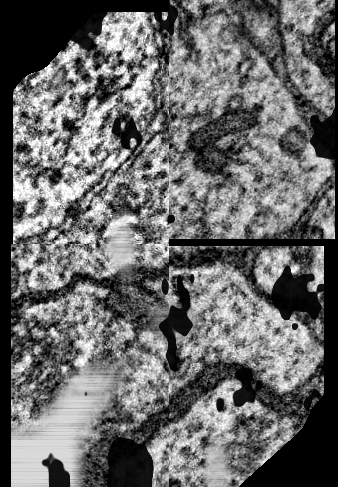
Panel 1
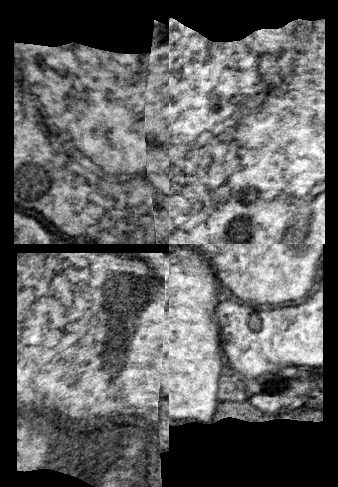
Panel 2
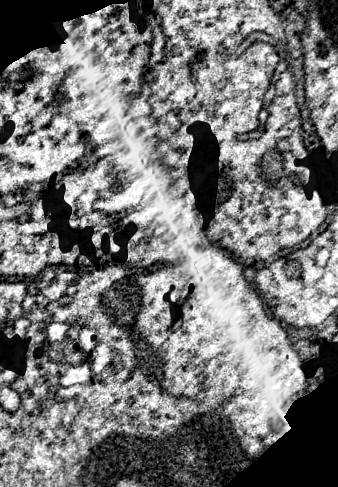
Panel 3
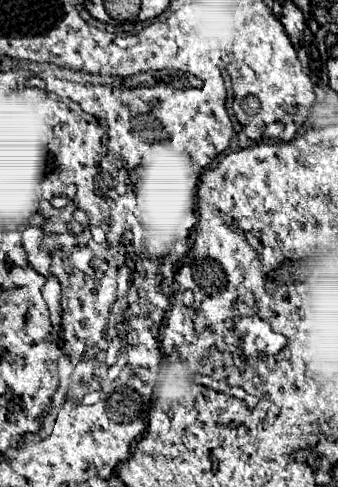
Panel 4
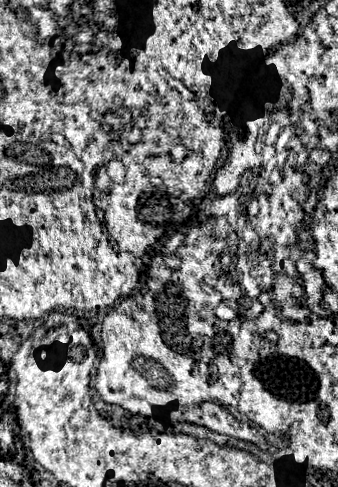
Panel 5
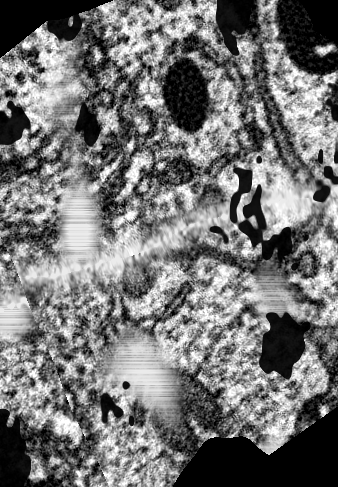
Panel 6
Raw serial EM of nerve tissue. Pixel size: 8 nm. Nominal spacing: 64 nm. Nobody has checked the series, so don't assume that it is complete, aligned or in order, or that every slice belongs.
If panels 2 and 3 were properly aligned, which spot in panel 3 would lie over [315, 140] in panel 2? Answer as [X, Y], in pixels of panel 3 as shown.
[232, 75]

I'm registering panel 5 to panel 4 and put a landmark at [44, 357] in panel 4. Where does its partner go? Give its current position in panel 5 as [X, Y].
[316, 186]

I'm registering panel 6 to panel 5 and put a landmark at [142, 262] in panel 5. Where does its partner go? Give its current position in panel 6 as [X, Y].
[179, 258]

